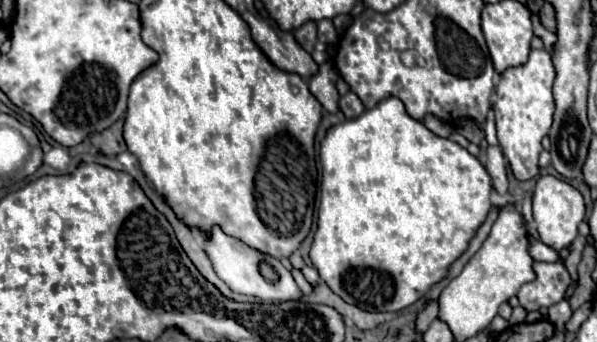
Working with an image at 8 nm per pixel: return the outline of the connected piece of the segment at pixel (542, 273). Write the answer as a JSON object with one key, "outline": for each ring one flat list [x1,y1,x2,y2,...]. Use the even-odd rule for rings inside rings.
{"outline":[[535,261,533,271,535,279,531,283,525,283,517,293,519,303,527,311,539,311,553,303,559,303,565,297,567,287,571,285,567,269,559,261,555,263]]}

